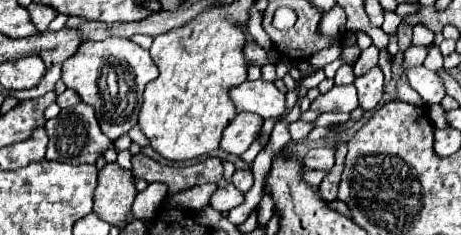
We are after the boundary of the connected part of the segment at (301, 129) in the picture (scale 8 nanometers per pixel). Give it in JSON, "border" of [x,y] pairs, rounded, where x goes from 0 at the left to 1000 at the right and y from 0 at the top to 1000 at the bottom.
{"border":[[[642,511],[642,519],[625,528],[625,553],[629,553],[633,587],[638,587],[638,596],[646,596],[646,587],[659,587],[659,579],[664,579],[664,570],[677,553],[677,528],[655,519],[655,511]]]}

